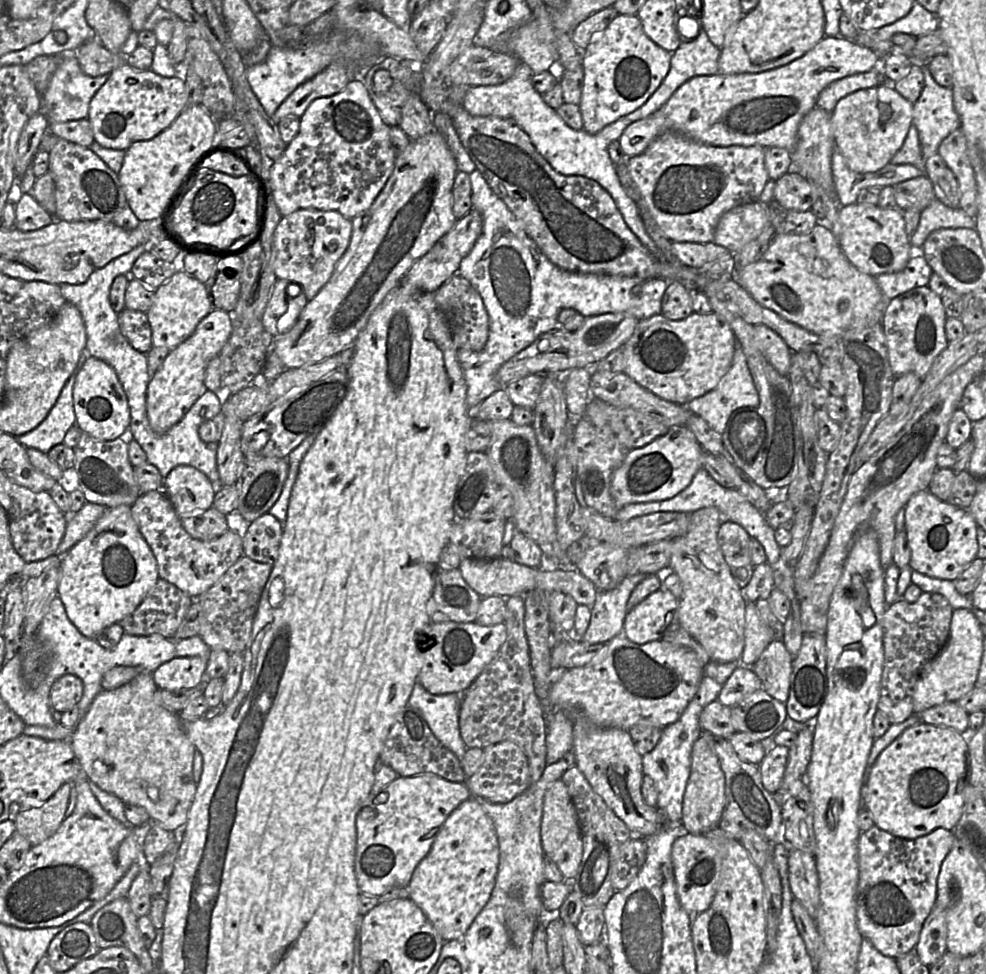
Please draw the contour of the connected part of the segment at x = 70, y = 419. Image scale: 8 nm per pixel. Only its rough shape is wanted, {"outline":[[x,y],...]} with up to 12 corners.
{"outline":[[84,349],[46,418],[17,436],[47,454],[76,424],[73,389],[91,355]]}

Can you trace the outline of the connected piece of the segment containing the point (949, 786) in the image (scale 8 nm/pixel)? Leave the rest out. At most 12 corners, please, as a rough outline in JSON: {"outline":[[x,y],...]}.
{"outline":[[920,722],[872,766],[866,809],[902,839],[953,831],[967,733]]}

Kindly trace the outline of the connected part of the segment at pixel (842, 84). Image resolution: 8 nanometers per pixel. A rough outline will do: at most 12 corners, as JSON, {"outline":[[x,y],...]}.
{"outline":[[881,63],[868,72],[838,79],[818,96],[831,113],[838,101],[881,84]]}

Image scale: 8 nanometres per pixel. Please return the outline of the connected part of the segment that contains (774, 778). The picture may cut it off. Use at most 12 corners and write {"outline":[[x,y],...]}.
{"outline":[[768,747],[758,765],[763,786],[782,784],[789,748]]}

